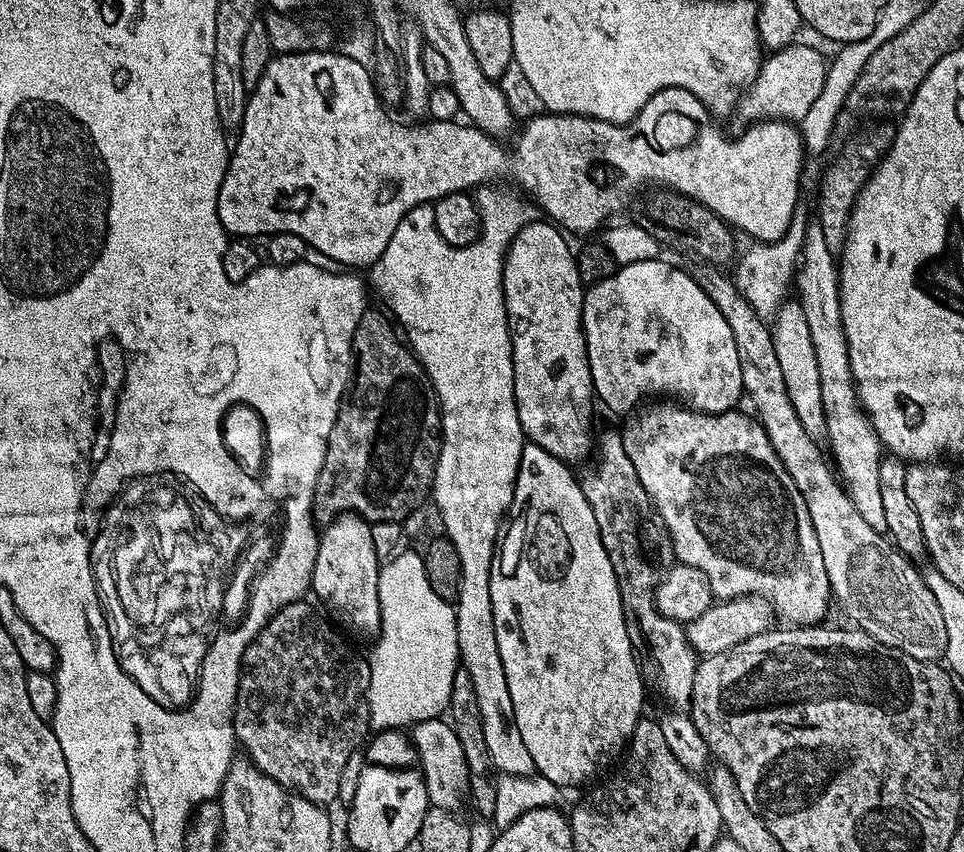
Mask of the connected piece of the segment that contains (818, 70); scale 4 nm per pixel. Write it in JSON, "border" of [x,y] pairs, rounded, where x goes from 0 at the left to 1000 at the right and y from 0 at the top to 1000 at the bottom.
{"border":[[[822,49],[808,59],[802,60],[791,69],[787,87],[775,103],[769,107],[763,120],[761,140],[769,149],[775,149],[790,141],[816,141],[828,143],[836,136],[841,121],[849,115],[856,96],[859,73],[851,60],[842,54]]]}

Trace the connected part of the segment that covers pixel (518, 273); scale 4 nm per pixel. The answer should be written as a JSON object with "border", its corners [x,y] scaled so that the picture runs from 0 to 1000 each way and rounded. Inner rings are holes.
{"border":[[[553,261],[537,270],[523,300],[521,340],[525,354],[527,386],[531,393],[533,467],[537,477],[537,495],[545,513],[581,540],[594,542],[593,540],[602,540],[607,534],[608,538],[616,526],[616,461],[604,378],[608,338],[602,332],[595,291],[594,288],[589,288],[590,278],[576,262],[560,262]]]}

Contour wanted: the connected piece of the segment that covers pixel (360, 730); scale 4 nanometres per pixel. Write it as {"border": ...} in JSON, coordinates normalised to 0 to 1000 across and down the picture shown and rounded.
{"border":[[[307,704],[301,711],[288,716],[288,721],[284,721],[279,725],[273,739],[261,750],[259,758],[255,758],[253,771],[249,778],[247,815],[245,816],[245,832],[243,833],[241,851],[245,858],[246,874],[248,874],[252,886],[260,892],[267,904],[282,913],[284,918],[290,920],[294,925],[298,925],[300,930],[305,930],[307,933],[317,937],[327,944],[340,946],[340,942],[345,942],[349,939],[351,918],[355,918],[355,904],[359,900],[359,894],[363,891],[363,885],[370,883],[384,864],[381,810],[384,805],[385,782],[377,769],[373,771],[348,742],[350,738],[342,731],[341,724],[339,722],[336,722],[337,724],[332,723],[333,715],[327,708],[324,708],[325,710],[320,708],[315,704]]]}

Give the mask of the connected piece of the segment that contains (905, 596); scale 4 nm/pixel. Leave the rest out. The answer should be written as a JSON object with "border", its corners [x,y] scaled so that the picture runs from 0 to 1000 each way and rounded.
{"border":[[[727,309],[726,316],[720,319],[723,331],[732,340],[732,345],[749,364],[753,378],[757,378],[757,387],[761,392],[761,401],[766,406],[766,425],[770,425],[770,448],[775,468],[780,468],[784,478],[783,487],[788,499],[795,505],[815,556],[828,570],[832,585],[836,589],[836,599],[840,599],[840,613],[844,613],[844,627],[849,627],[849,641],[853,644],[853,660],[857,660],[857,674],[861,678],[863,698],[866,708],[881,723],[883,731],[892,741],[902,744],[911,754],[924,761],[944,768],[944,772],[960,777],[971,777],[980,769],[982,763],[981,736],[977,722],[965,690],[955,676],[955,668],[947,658],[939,655],[920,628],[895,610],[894,603],[882,589],[874,567],[869,562],[864,546],[855,541],[851,532],[852,522],[838,508],[836,500],[828,491],[824,477],[820,472],[820,462],[815,462],[815,444],[811,444],[811,433],[807,430],[807,415],[803,415],[801,390],[794,372],[780,362],[776,350],[769,347],[758,323],[750,324],[746,313]]]}

